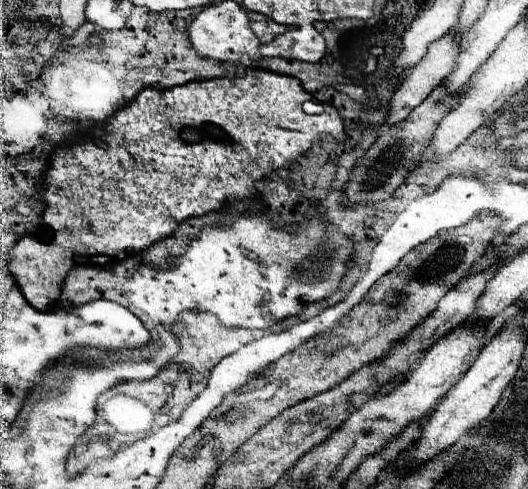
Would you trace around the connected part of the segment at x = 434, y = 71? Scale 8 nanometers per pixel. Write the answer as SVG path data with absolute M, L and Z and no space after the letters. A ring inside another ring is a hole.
M451 30L443 38L435 40L423 60L413 68L413 72L401 84L401 104L391 104L391 116L385 124L393 126L401 122L427 94L439 86L457 66L459 38Z

